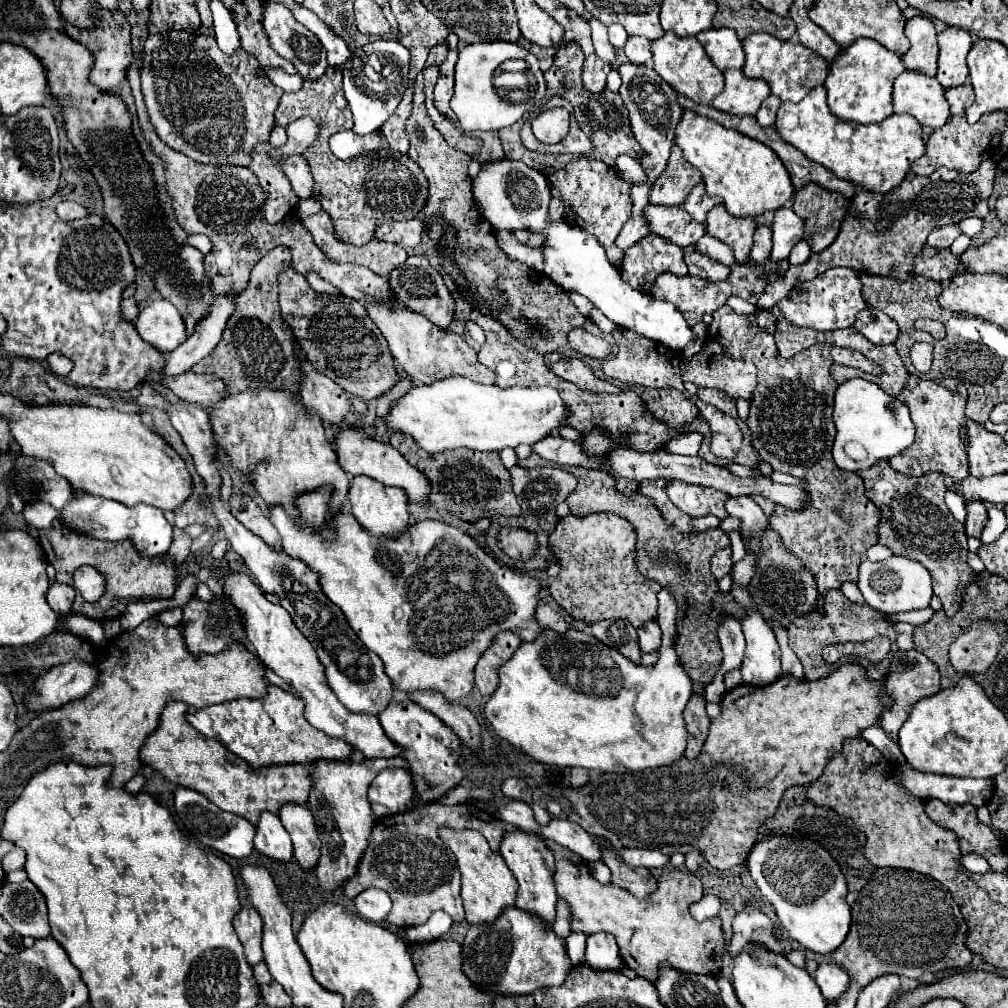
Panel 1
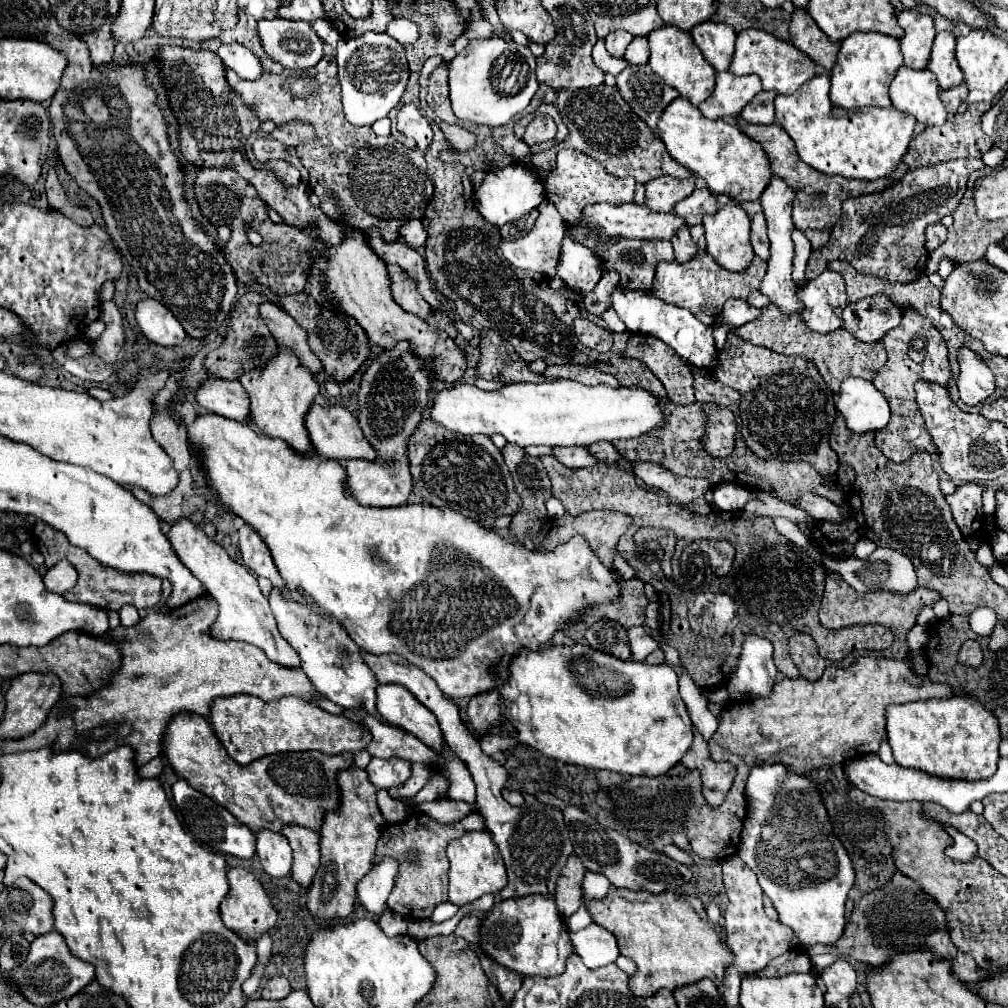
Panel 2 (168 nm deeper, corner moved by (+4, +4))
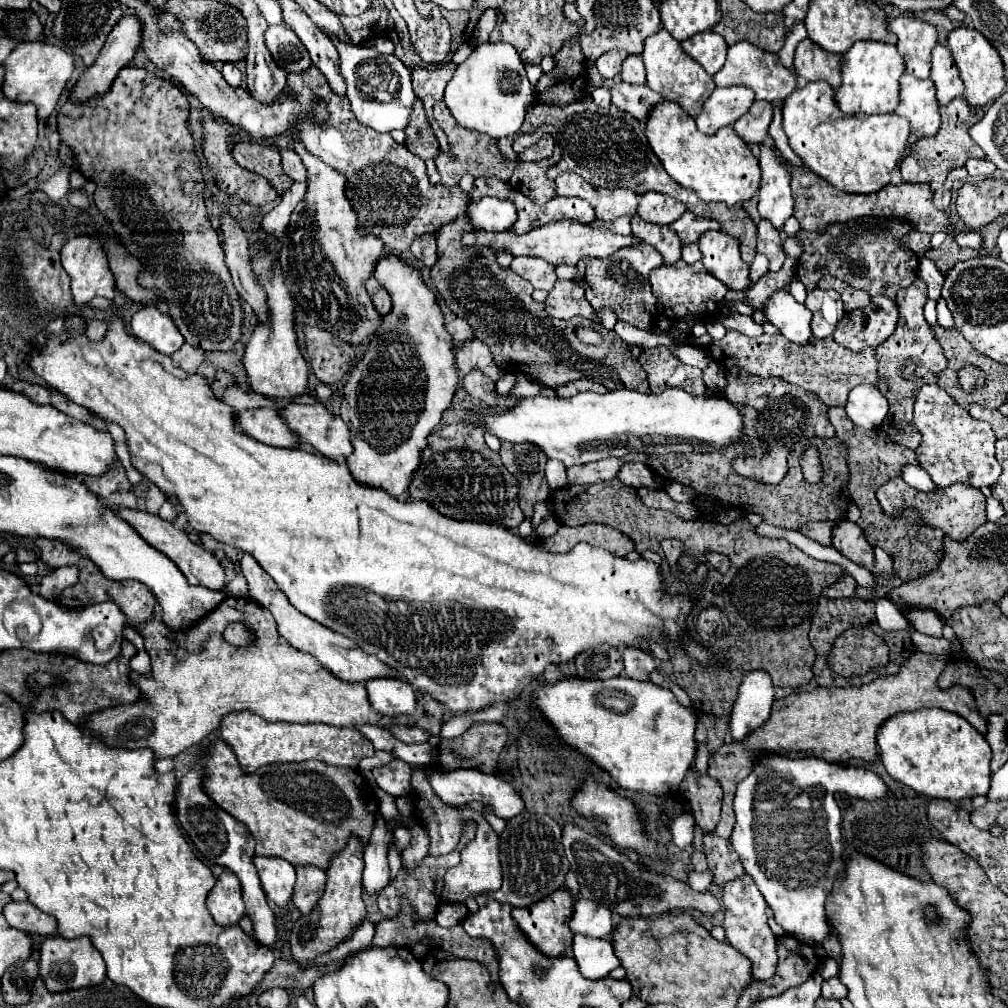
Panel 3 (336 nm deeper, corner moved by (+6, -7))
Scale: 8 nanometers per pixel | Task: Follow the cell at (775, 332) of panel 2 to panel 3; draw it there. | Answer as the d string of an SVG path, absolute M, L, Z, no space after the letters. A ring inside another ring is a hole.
M728 331L724 339L710 343L712 357L724 367L742 367L754 375L774 375L790 381L796 387L816 393L822 403L828 407L844 405L848 391L856 385L876 385L878 383L878 361L874 349L862 349L858 353L838 345L832 337L816 339L812 337L808 343L798 345L784 339L784 335L766 335L746 337L738 331Z

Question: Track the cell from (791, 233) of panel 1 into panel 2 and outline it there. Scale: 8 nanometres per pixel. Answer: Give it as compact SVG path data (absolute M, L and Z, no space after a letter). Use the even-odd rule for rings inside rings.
M772 176L770 184L766 186L766 190L762 192L762 198L760 198L764 216L768 222L768 238L770 238L770 252L772 252L772 256L768 260L768 272L760 284L760 292L764 296L768 296L770 302L776 304L784 314L800 314L800 310L802 310L802 302L796 296L798 288L790 276L792 274L792 258L794 258L794 244L790 238L790 234L794 230L792 202L794 202L794 188L788 188L788 184L782 178Z

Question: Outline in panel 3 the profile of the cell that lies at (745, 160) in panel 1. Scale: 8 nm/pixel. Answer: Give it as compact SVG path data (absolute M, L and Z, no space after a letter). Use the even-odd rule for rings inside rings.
M664 101L648 117L646 137L668 175L682 187L688 187L704 201L722 201L728 207L744 203L758 193L760 167L748 145L732 127L722 127L716 135L704 135L696 129L690 117L678 103Z

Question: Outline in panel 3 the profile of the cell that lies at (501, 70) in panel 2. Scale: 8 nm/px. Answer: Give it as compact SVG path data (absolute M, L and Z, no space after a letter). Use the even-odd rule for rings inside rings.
M482 43L472 55L460 63L446 85L444 103L458 125L486 133L492 139L514 135L526 117L528 105L534 101L534 87L528 81L526 69L518 51L508 43Z

